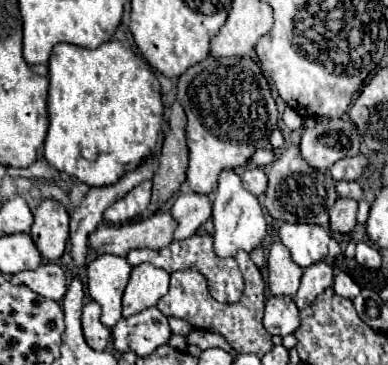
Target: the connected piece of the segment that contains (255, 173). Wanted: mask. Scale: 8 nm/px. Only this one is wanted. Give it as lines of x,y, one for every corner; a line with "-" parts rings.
252,167
252,169
246,169
244,175
242,175
242,183
244,187
254,193
254,195
262,195
266,191
266,183
268,183
268,177
264,173
264,169
260,167

